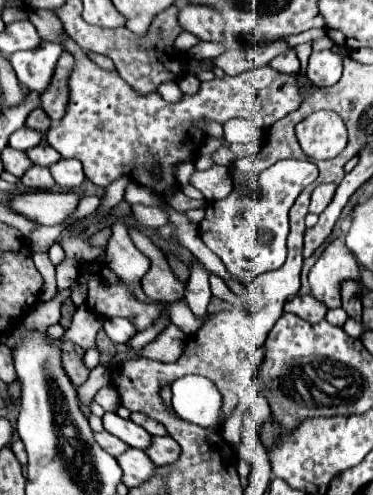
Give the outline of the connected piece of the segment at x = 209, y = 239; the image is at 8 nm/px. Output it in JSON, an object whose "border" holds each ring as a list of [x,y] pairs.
{"border":[[[279,160],[257,176],[255,186],[261,190],[259,198],[251,198],[245,190],[233,190],[227,198],[205,206],[205,220],[199,226],[199,236],[205,246],[223,260],[233,280],[247,286],[261,274],[283,266],[287,258],[289,210],[297,194],[317,180],[317,174],[317,166],[309,160]]]}

